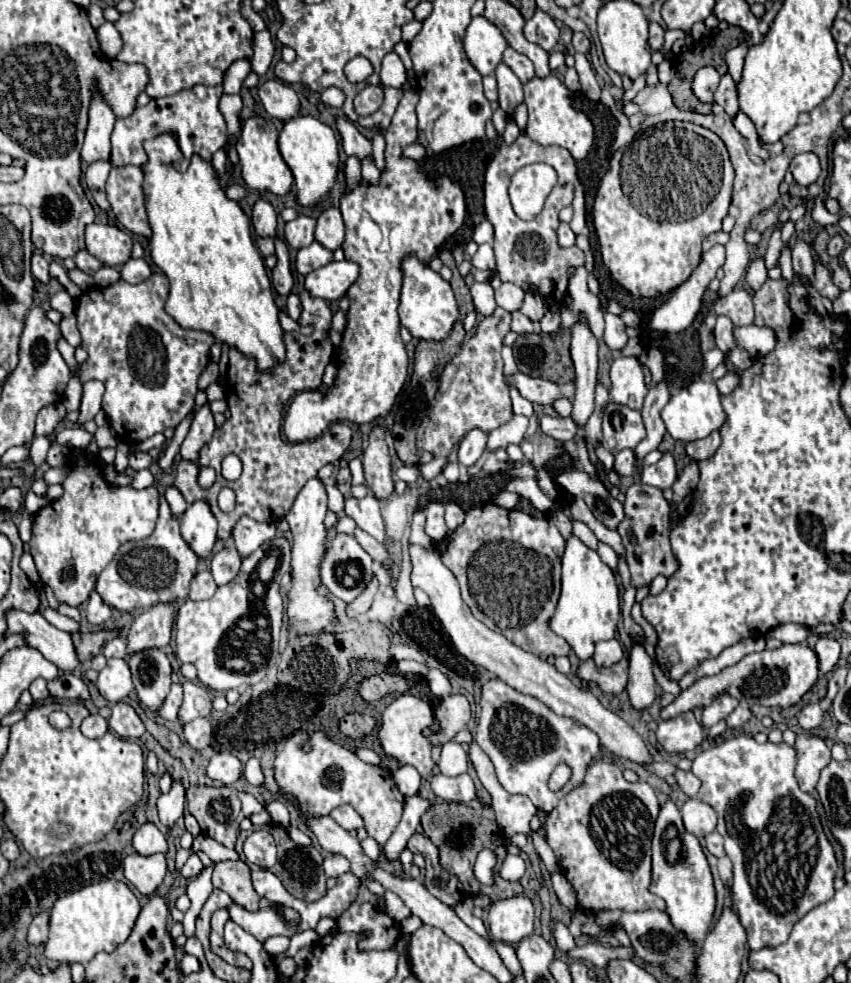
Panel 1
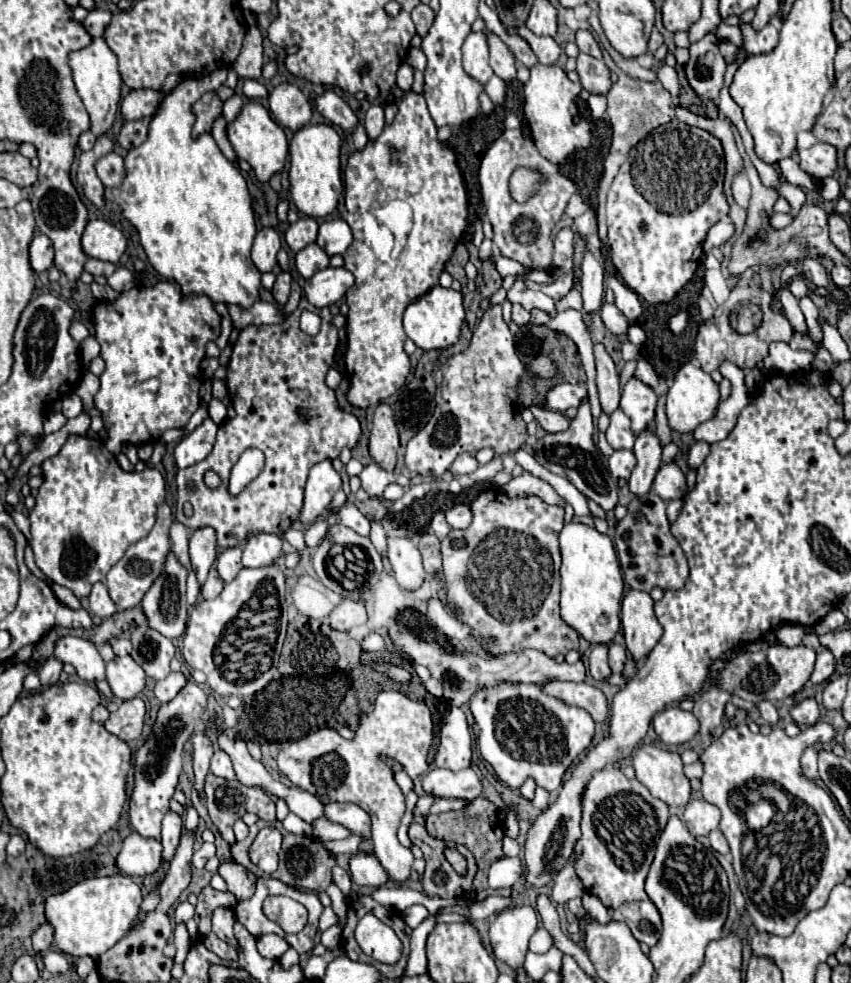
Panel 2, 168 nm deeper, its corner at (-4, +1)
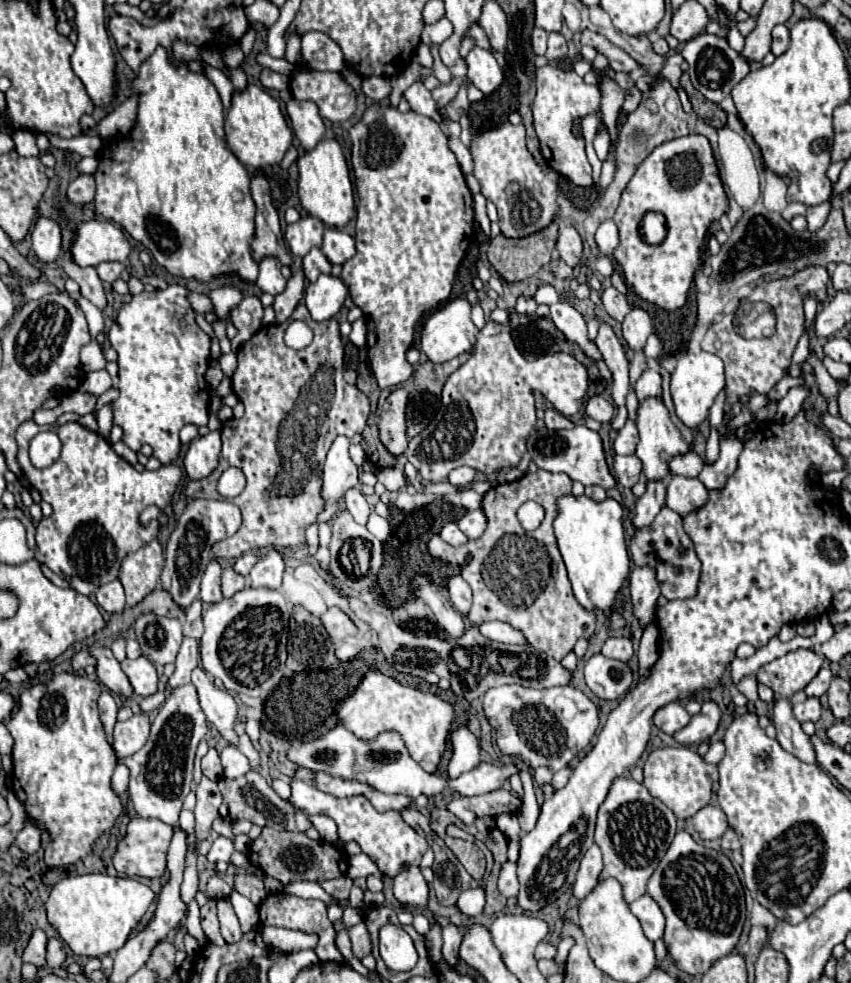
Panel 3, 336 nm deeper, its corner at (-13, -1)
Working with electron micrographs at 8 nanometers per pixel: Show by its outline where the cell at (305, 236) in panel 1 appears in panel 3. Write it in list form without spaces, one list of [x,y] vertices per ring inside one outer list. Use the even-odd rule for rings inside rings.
[[[304,215],[300,221],[288,225],[284,239],[286,239],[292,255],[304,257],[312,247],[322,245],[322,233],[324,233],[322,221],[318,221],[312,215]]]

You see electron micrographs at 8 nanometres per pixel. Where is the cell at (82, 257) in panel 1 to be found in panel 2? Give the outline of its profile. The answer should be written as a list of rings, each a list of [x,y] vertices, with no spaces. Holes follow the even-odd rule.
[[[89,257],[87,263],[85,263],[85,271],[89,271],[91,275],[105,275],[105,277],[109,277],[115,271],[115,265]]]

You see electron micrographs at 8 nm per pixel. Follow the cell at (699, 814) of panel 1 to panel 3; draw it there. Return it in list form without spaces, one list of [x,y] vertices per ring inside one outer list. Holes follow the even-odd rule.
[[[706,805],[692,817],[694,829],[698,831],[700,839],[720,839],[722,833],[728,829],[726,815],[722,813],[720,807]]]

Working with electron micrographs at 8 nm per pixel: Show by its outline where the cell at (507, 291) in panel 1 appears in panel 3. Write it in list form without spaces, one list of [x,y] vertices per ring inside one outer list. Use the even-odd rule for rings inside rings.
[[[556,303],[550,305],[550,315],[554,325],[564,333],[564,337],[572,343],[576,343],[586,357],[590,357],[592,361],[602,361],[602,353],[598,351],[596,343],[592,339],[588,339],[588,329],[586,329],[586,321],[584,317],[568,303]]]

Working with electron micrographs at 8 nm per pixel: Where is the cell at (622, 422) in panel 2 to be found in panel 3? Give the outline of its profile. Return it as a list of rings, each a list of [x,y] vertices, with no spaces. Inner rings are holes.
[[[628,419],[614,439],[614,451],[616,455],[634,455],[636,445],[638,445],[638,429],[636,423]]]

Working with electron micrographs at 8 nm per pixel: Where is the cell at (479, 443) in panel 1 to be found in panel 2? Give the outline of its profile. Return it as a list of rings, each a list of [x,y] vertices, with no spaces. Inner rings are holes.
[[[461,453],[461,455],[453,461],[453,465],[451,465],[449,471],[457,477],[457,475],[467,475],[467,473],[477,471],[477,467],[479,467],[479,463],[477,463],[475,455],[471,455],[471,453]]]

